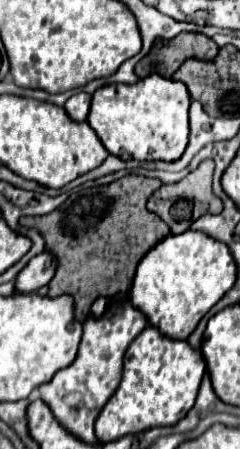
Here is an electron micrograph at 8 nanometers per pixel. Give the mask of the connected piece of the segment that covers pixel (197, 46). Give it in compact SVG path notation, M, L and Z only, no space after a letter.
M183 32L171 40L157 40L157 44L153 44L153 48L149 50L149 56L139 60L135 74L139 78L145 78L149 76L149 72L155 72L161 74L163 78L171 78L173 72L187 58L213 60L217 52L219 52L217 44L205 34Z

